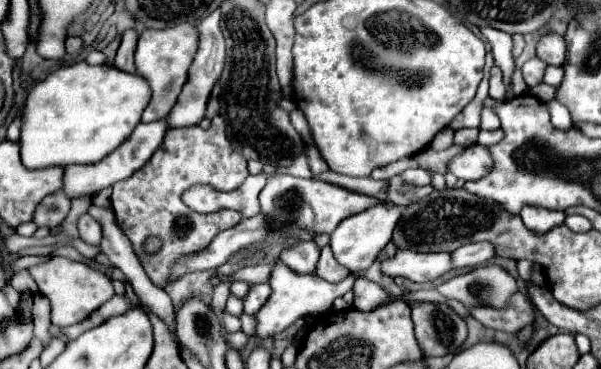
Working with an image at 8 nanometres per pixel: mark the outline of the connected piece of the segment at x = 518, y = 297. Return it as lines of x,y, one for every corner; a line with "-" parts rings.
520,291
515,292
503,308
491,308
481,304
471,310
471,316
487,328
505,332
519,332
521,326
529,326
535,319
533,305
528,295

